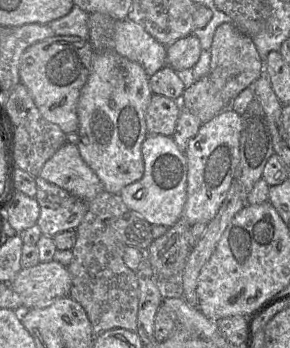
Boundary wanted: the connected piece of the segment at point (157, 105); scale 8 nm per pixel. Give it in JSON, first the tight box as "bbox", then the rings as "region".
{"bbox":[145,94,180,136],"region":[[[152,94],[145,114],[147,133],[172,136],[180,111],[180,101]]]}

